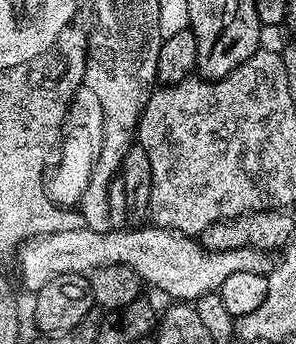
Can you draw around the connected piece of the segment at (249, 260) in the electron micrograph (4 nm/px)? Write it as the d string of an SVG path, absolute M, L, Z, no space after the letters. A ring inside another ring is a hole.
M149 225L139 231L115 229L108 233L92 233L86 226L51 235L28 239L17 252L18 275L30 293L37 293L48 281L61 275L86 275L104 265L128 265L141 277L143 284L163 291L174 301L195 301L201 295L217 292L232 273L260 273L269 276L272 259L267 252L251 247L207 251L197 238Z

